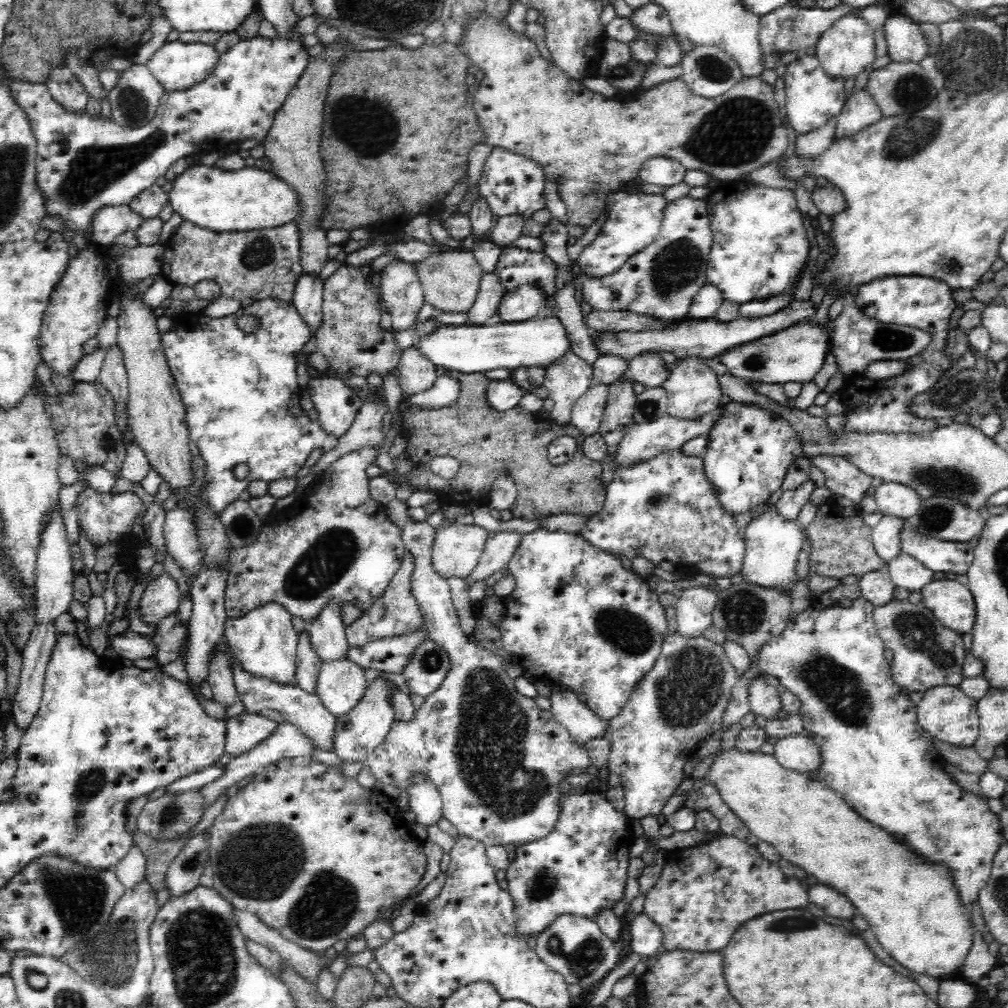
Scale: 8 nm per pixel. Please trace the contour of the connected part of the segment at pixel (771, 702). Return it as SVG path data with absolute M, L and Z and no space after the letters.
M762 676L754 679L747 688L751 710L756 717L764 717L766 722L778 717L783 710L780 694L774 686L768 685Z

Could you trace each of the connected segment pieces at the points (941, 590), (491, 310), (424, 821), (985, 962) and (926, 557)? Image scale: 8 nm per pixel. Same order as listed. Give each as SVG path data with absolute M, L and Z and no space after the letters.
M950 579L932 580L920 590L922 603L944 627L961 634L974 624L974 599L968 585Z
M495 272L483 273L478 296L472 308L466 313L466 325L482 326L497 322L496 314L504 293L504 285L498 281Z
M418 774L407 792L410 795L409 805L415 822L425 827L436 826L443 817L443 800L432 781Z
M980 932L973 934L972 941L972 947L964 960L960 976L977 986L980 979L999 964L997 957L989 952Z
M907 524L901 529L900 553L912 557L934 572L967 574L975 555L968 542L950 542L914 533Z

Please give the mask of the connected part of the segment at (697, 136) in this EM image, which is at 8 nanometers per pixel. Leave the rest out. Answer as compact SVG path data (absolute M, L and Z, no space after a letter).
M478 14L467 24L462 35L459 50L484 72L484 82L474 90L473 108L485 134L485 143L531 158L541 165L548 180L558 181L558 194L566 204L572 226L592 226L606 205L606 195L638 177L646 159L664 157L677 160L688 172L706 172L722 186L742 181L748 172L780 158L787 148L788 134L774 99L773 86L762 80L760 74L744 77L730 90L714 98L694 94L679 76L640 91L638 100L606 100L606 96L568 78L553 61L544 59L534 42L524 34L514 33L507 21L498 22L485 14Z

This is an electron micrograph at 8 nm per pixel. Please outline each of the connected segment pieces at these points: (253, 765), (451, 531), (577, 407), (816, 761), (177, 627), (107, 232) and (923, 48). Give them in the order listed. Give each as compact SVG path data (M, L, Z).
M282 722L276 726L274 732L270 736L266 736L262 742L259 742L252 750L231 758L228 763L222 768L222 774L202 786L198 791L201 794L201 806L202 809L208 808L210 805L214 804L220 796L224 795L228 788L234 786L234 784L244 783L250 777L256 774L262 774L263 769L269 764L278 762L279 760L293 760L296 756L310 756L312 751L316 746L303 734L299 732L299 729L294 726L291 722Z
M454 524L448 528L438 528L435 532L434 544L431 546L431 562L435 572L442 578L458 577L465 579L477 565L485 549L486 539L490 533L476 525L464 526Z
M604 384L592 385L590 390L572 408L569 425L582 432L585 438L599 433L599 427L605 412L608 390L609 386Z
M809 734L786 735L774 745L774 756L788 770L808 773L818 770L821 765L821 752Z
M176 610L152 624L154 634L148 635L148 639L156 645L156 652L152 657L157 665L171 664L177 658L183 659L183 663L186 664L189 621L184 622L177 614Z
M128 205L102 206L94 210L92 220L90 220L90 243L93 245L110 248L115 238L123 232L136 231L136 228L144 222L144 219L136 212L132 211Z
M888 16L883 27L888 41L888 55L894 62L920 64L930 56L929 46L920 31L919 23L915 23L909 16Z

